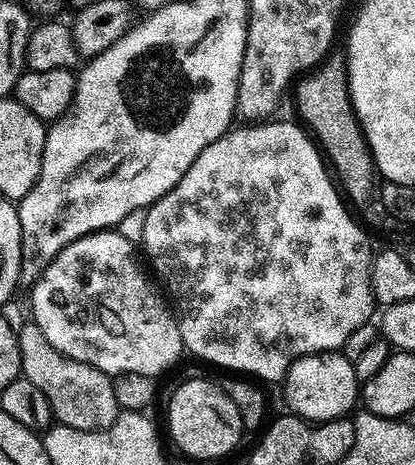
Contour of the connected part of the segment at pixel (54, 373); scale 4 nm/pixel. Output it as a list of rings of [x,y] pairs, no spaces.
[[[26,321],[23,327],[19,326],[17,332],[22,362],[21,378],[32,381],[32,385],[38,386],[40,393],[48,397],[48,405],[61,426],[81,431],[99,431],[108,429],[108,425],[116,421],[120,408],[116,393],[112,393],[114,381],[111,376],[84,361],[70,359],[60,353],[60,349],[48,345],[48,337],[44,337],[44,333],[40,333],[32,321]]]

